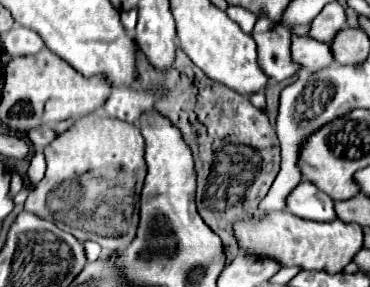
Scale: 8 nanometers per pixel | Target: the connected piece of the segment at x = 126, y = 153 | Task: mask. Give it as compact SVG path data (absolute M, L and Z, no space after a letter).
M88 114L82 116L74 122L70 130L60 134L52 144L44 148L46 154L46 176L42 182L30 192L26 200L26 210L42 216L42 218L52 218L52 210L48 210L48 194L52 188L56 188L60 182L68 178L78 178L80 174L86 174L98 166L104 166L108 162L120 162L128 170L134 170L138 178L146 174L146 162L144 162L144 138L140 134L140 128L136 124L130 124L120 118L110 118L110 116L100 116L100 114Z

